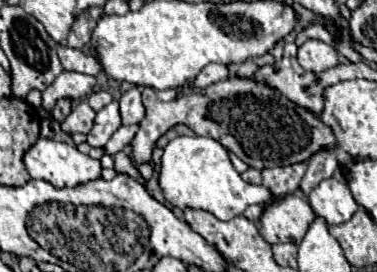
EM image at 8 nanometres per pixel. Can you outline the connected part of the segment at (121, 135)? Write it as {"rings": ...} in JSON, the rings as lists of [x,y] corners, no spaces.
{"rings":[[[121,126],[113,136],[111,136],[111,140],[107,142],[107,146],[105,146],[105,152],[107,154],[115,154],[115,152],[119,152],[119,150],[125,150],[129,144],[131,144],[131,140],[135,138],[135,134],[137,134],[137,126]]]}

